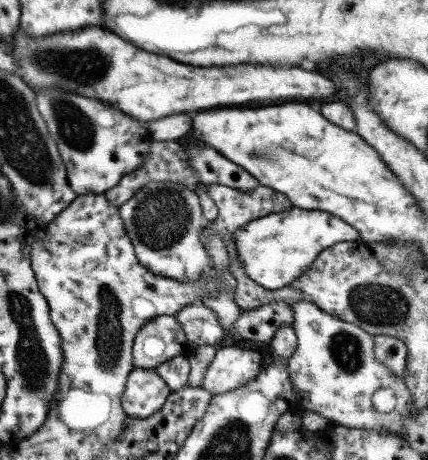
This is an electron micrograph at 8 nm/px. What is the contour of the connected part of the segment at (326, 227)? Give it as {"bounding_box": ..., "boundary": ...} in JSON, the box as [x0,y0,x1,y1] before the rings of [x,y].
{"bounding_box":[231,206,360,291],"boundary":[[[294,206],[286,211],[250,220],[231,236],[243,273],[258,286],[271,291],[296,280],[325,248],[360,240],[357,230],[340,218],[320,210],[301,210]]]}

